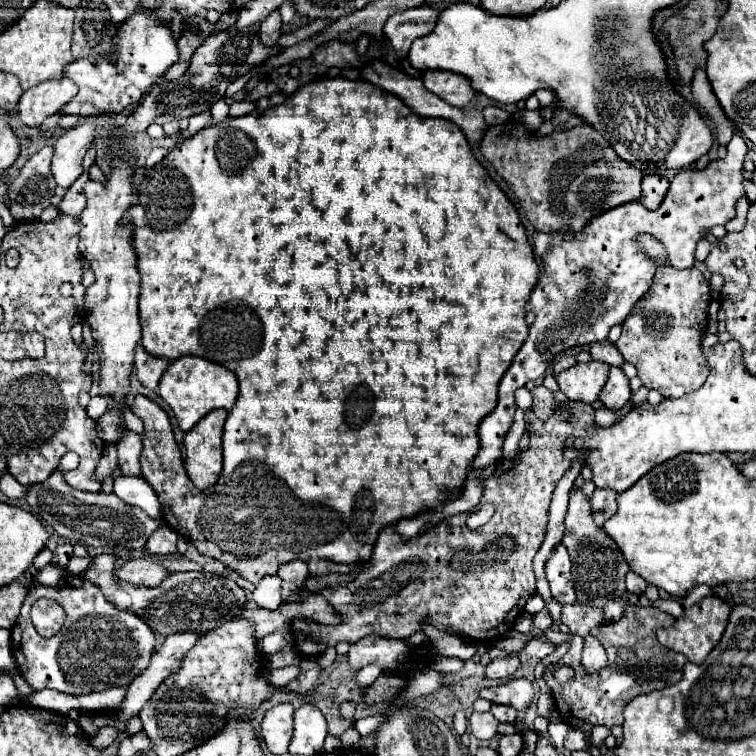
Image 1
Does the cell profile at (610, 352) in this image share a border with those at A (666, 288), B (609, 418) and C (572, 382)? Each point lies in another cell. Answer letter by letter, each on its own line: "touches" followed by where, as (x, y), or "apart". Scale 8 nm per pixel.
A: touches (620, 352)
B: apart
C: touches (601, 362)

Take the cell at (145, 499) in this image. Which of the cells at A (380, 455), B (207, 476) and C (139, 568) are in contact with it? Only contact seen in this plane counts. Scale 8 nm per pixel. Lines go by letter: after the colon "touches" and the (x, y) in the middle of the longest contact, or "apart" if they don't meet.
A: touches (155, 494)
B: apart
C: apart

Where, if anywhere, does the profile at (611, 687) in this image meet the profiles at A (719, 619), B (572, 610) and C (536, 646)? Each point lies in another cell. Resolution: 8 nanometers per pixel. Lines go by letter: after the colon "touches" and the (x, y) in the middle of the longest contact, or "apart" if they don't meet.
A: touches (666, 646)
B: touches (578, 635)
C: touches (550, 640)

